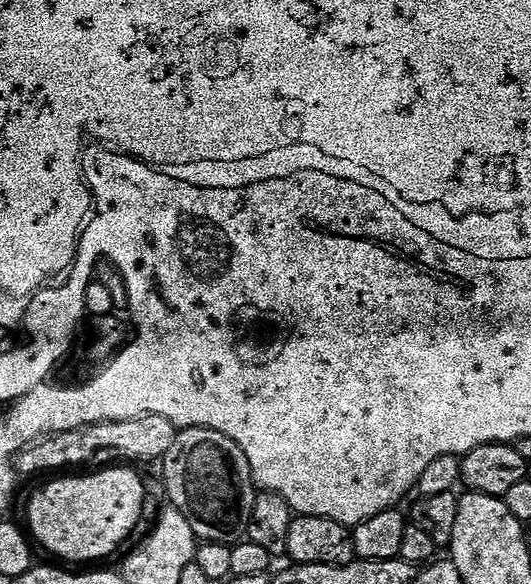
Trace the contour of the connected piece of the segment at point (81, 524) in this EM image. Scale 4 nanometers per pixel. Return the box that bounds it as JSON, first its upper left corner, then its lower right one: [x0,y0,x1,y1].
[28,466,144,564]

